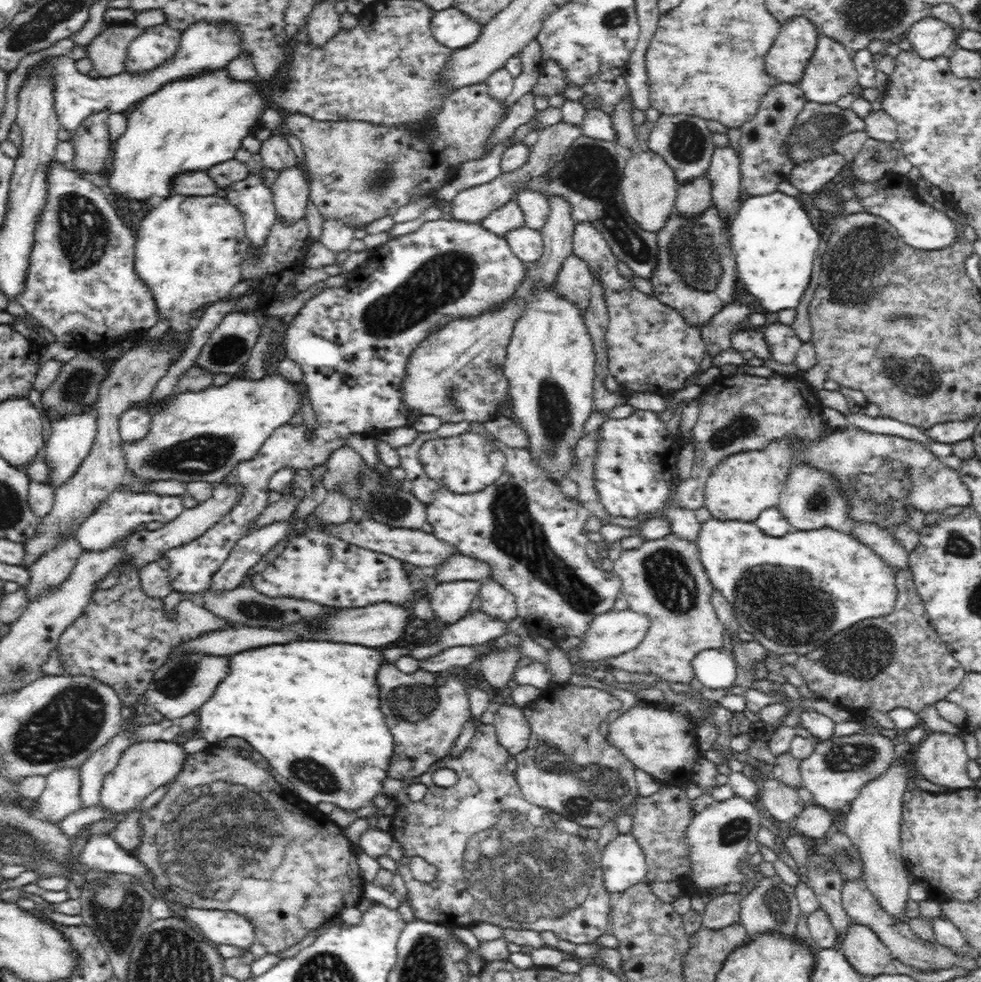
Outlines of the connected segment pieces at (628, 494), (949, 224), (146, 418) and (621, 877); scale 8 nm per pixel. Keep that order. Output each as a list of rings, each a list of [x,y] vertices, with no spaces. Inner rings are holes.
[[[638,410],[630,418],[606,419],[601,424],[598,444],[600,452],[593,464],[593,478],[603,508],[612,517],[637,518],[646,514],[664,517],[672,522],[672,533],[696,543],[701,524],[695,511],[682,507],[663,510],[678,482],[676,458],[680,438],[670,436],[654,412]]]
[[[896,173],[886,175],[873,183],[856,182],[856,196],[862,200],[865,212],[870,212],[888,221],[913,249],[924,251],[942,250],[952,246],[960,239],[962,232],[945,211],[937,210],[928,203],[922,203],[915,191],[913,175],[899,176]]]
[[[146,404],[134,405],[124,411],[124,414],[119,418],[121,443],[135,443],[149,433],[153,419],[150,411]]]
[[[619,832],[601,854],[602,884],[609,893],[624,892],[647,876],[646,855],[631,832]]]

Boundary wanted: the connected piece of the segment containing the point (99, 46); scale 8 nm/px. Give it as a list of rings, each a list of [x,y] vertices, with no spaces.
[[[108,25],[104,27],[103,32],[96,36],[92,43],[89,44],[87,56],[93,63],[93,68],[100,74],[100,77],[116,76],[116,74],[124,73],[124,63],[122,60],[126,58],[126,48],[128,44],[132,43],[140,34],[145,32],[144,29],[136,27],[135,25]]]

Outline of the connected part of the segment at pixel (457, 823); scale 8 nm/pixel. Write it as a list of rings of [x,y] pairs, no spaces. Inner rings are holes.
[[[481,723],[466,749],[460,756],[448,756],[439,762],[431,765],[428,772],[424,772],[420,777],[414,780],[402,781],[402,789],[395,796],[397,809],[391,817],[390,833],[403,846],[404,857],[397,863],[398,873],[402,876],[407,891],[408,902],[414,911],[415,918],[426,922],[434,922],[445,926],[464,926],[470,927],[476,924],[476,918],[472,918],[472,898],[468,898],[468,890],[464,890],[464,882],[460,882],[460,858],[464,858],[464,842],[468,842],[468,835],[475,830],[485,829],[496,822],[499,814],[504,810],[525,810],[529,811],[531,804],[523,799],[523,795],[514,772],[510,772],[506,767],[509,753],[504,746],[499,744],[496,728],[494,724]],[[440,768],[449,768],[458,775],[458,781],[449,788],[437,786],[432,779],[432,775]],[[411,783],[422,784],[427,792],[424,798],[419,801],[413,801],[407,794],[407,789]],[[414,857],[423,858],[426,862],[438,868],[435,881],[424,884],[414,879],[410,871],[410,862]]]

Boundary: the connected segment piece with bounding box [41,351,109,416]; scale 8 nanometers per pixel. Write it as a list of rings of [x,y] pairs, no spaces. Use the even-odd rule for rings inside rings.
[[[81,351],[62,366],[62,372],[50,388],[41,393],[43,408],[49,408],[59,414],[78,414],[82,406],[93,405],[98,398],[98,387],[109,374],[101,359],[96,359],[91,352]]]

